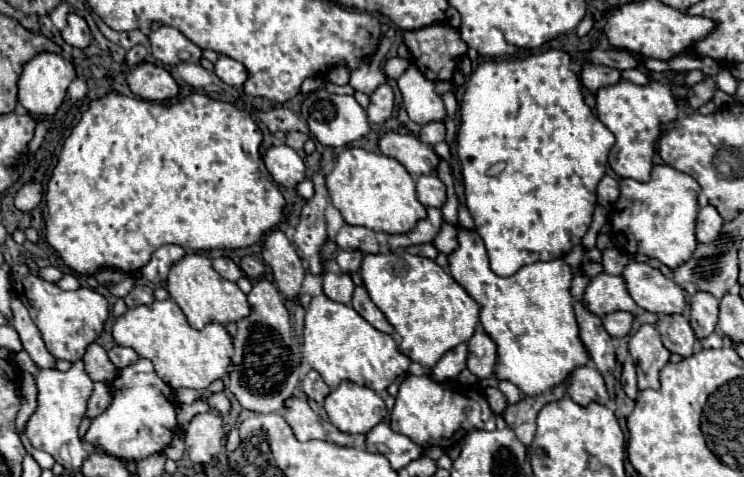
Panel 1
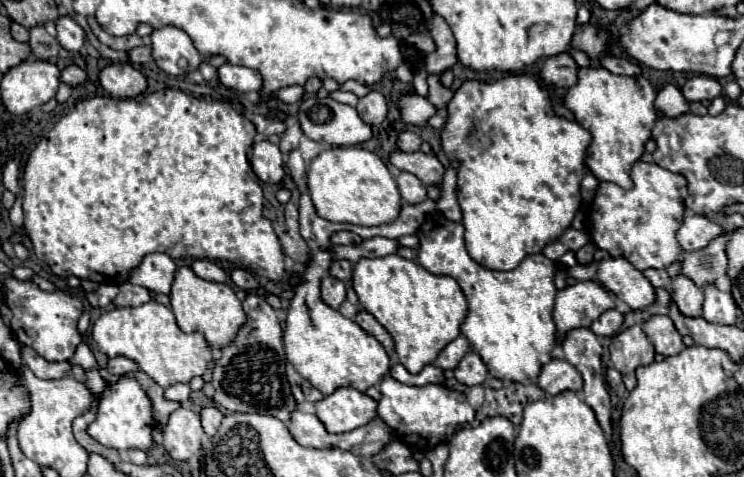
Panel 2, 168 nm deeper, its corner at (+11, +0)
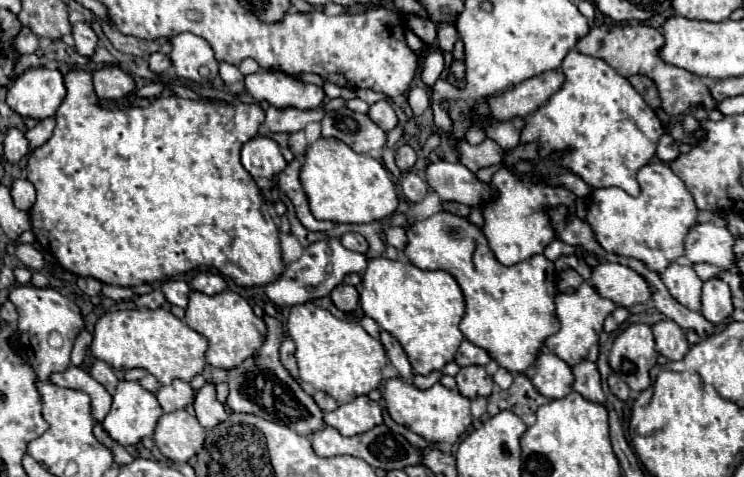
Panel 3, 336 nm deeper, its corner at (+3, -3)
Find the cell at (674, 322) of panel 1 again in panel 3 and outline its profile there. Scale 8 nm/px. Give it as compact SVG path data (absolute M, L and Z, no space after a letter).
M660 320L652 326L656 350L668 360L680 360L688 352L688 340L684 330L674 320Z

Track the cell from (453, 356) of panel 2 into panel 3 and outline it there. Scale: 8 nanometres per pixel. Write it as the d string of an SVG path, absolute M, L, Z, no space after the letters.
M464 340L464 342L460 344L460 348L458 348L458 354L456 354L454 362L456 362L458 366L472 366L472 364L484 366L484 364L490 362L490 356L488 356L486 350L482 350L482 348L474 346L472 342Z

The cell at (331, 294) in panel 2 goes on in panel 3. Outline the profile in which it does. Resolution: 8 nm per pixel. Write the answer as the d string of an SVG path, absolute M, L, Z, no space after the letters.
M340 284L330 294L334 306L342 312L354 312L358 308L358 290L348 284Z

